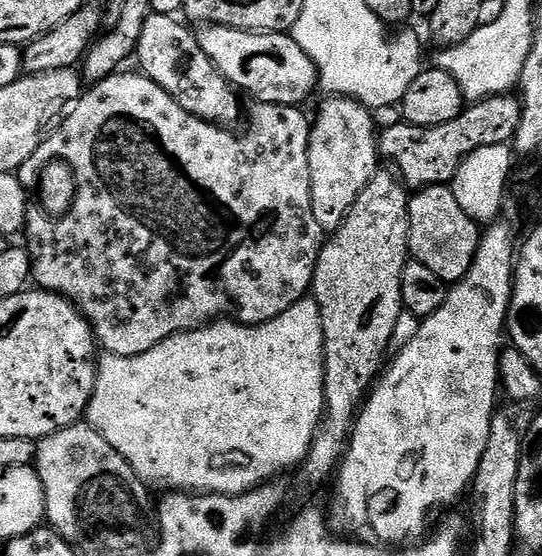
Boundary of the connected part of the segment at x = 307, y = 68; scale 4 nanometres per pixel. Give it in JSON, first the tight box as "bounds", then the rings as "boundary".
{"bounds":[196,24,318,107],"boundary":[[[202,24],[196,34],[199,47],[203,47],[203,55],[207,55],[210,65],[226,78],[234,90],[242,94],[250,93],[254,102],[301,107],[313,92],[318,92],[317,65],[311,55],[307,55],[307,51],[303,51],[303,47],[299,47],[299,43],[295,43],[295,39],[288,32],[255,33],[248,29],[232,29],[226,25]]]}

